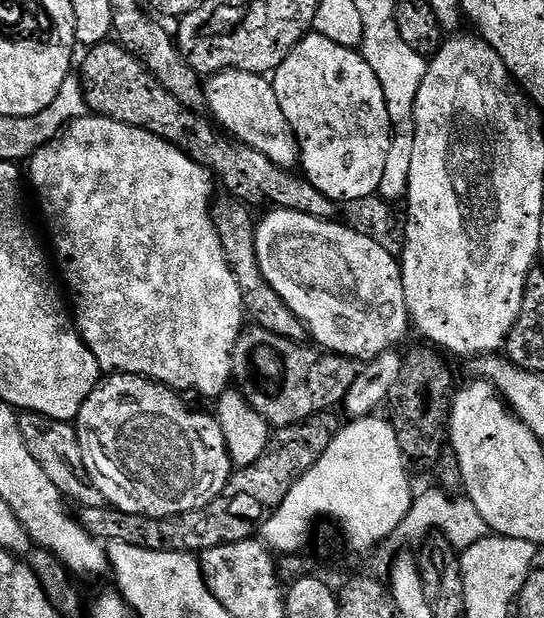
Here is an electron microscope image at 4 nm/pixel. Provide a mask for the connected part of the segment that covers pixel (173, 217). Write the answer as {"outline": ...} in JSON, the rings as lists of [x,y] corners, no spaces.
{"outline":[[[87,116],[77,118],[75,122],[71,122],[65,130],[62,131],[60,137],[49,142],[44,148],[40,148],[32,157],[28,159],[30,166],[30,174],[28,170],[28,182],[34,185],[34,194],[38,197],[38,202],[42,205],[42,218],[46,221],[46,226],[50,229],[50,242],[54,245],[54,254],[58,257],[58,266],[62,269],[62,278],[66,281],[65,289],[74,293],[74,302],[72,298],[72,317],[74,325],[78,328],[78,334],[82,337],[82,343],[90,349],[92,356],[96,356],[98,367],[104,372],[113,372],[115,374],[135,374],[141,378],[152,378],[156,382],[161,382],[163,386],[169,386],[175,392],[183,392],[182,390],[190,390],[195,386],[200,393],[211,400],[217,399],[220,394],[227,390],[231,385],[230,374],[234,370],[234,345],[238,343],[238,336],[244,329],[244,307],[242,304],[242,293],[240,292],[240,284],[236,284],[236,276],[232,272],[232,268],[226,259],[224,248],[220,244],[220,236],[216,232],[216,224],[214,223],[214,215],[212,213],[212,199],[215,197],[214,186],[216,190],[216,179],[206,167],[201,166],[196,160],[192,160],[180,148],[176,148],[172,143],[167,142],[165,137],[160,134],[154,134],[151,130],[141,130],[139,126],[129,126],[123,122],[117,122],[111,118],[103,118],[101,116]]]}

